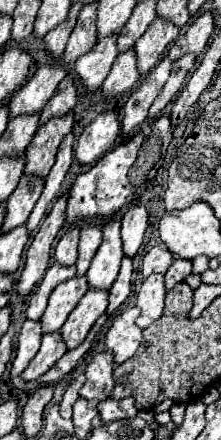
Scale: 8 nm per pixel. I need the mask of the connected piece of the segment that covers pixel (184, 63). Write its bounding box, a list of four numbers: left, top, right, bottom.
[150,53,196,119]

